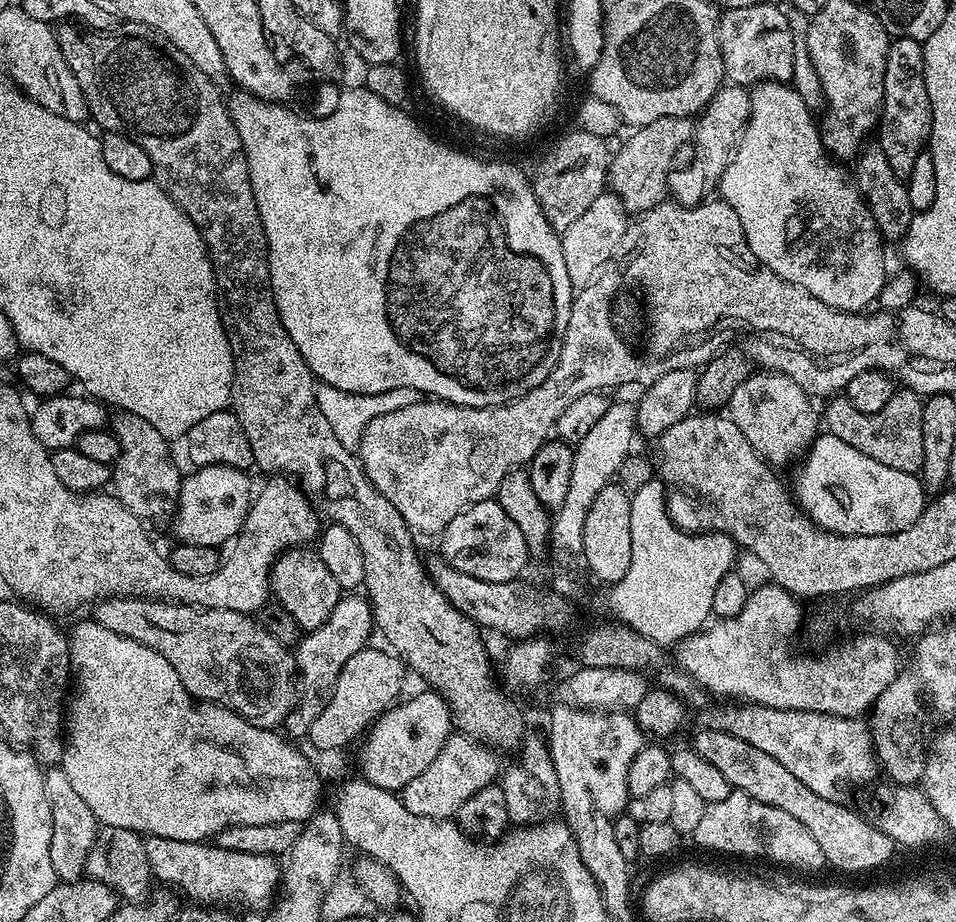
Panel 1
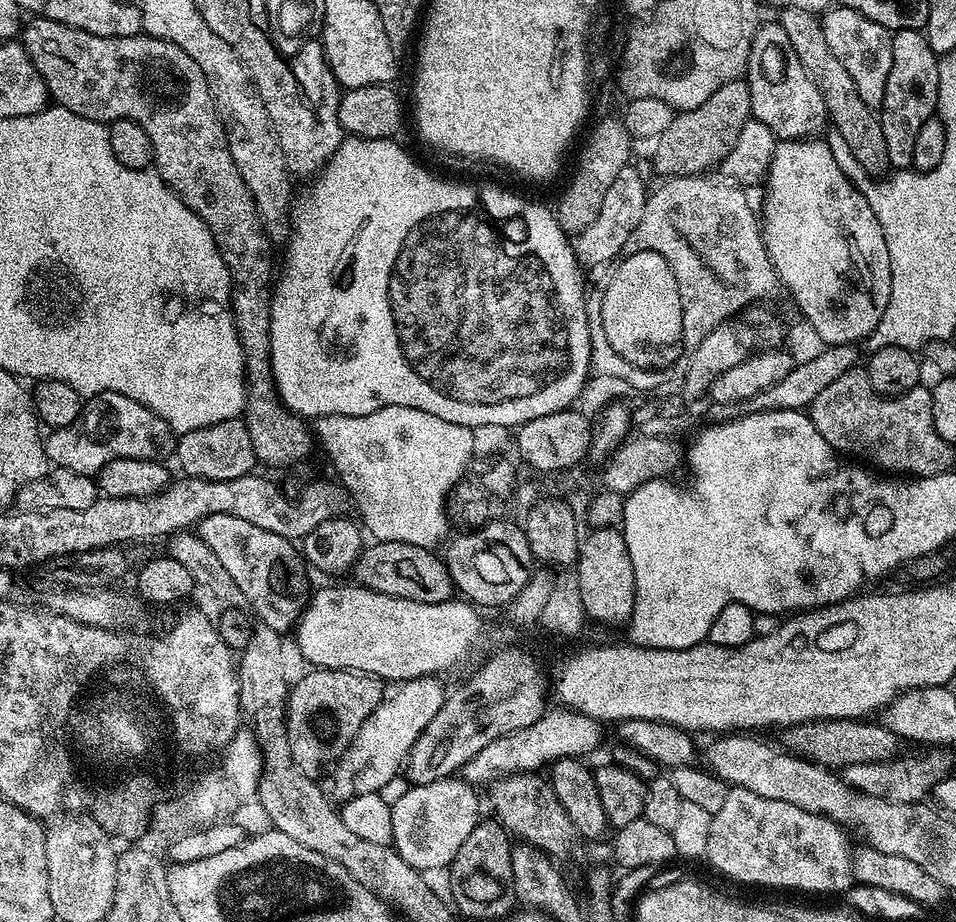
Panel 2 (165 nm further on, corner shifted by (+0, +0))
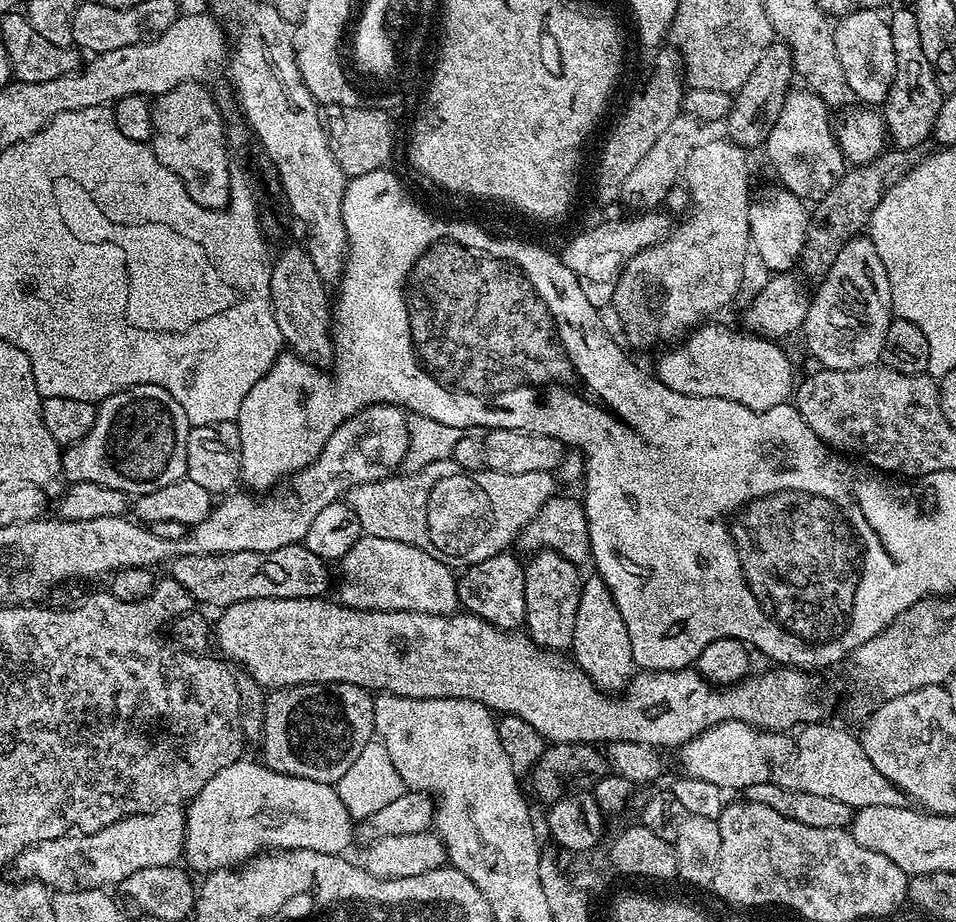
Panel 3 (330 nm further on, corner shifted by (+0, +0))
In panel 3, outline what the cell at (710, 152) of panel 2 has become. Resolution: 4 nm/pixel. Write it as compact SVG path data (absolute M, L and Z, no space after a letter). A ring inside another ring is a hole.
M773 42L766 50L762 62L754 66L750 78L746 78L746 82L742 82L742 86L734 94L734 103L726 121L727 139L745 150L753 150L759 144L760 147L767 145L770 130L774 130L774 122L778 122L778 114L782 114L782 106L793 87L792 80L794 81L792 51L783 42Z

